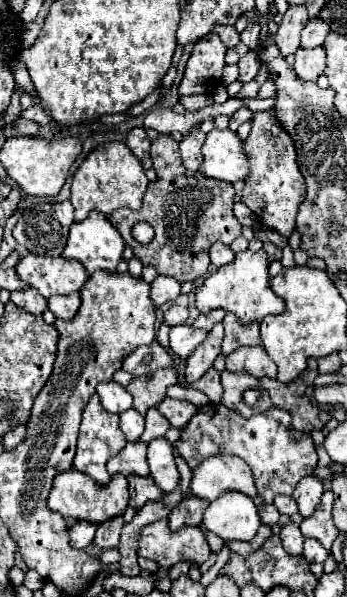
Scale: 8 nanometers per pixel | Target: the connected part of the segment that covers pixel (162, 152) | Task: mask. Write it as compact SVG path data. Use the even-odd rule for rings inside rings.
M158 135L152 141L154 171L158 179L148 183L148 191L144 195L144 207L140 211L120 209L108 215L108 221L120 231L124 243L132 247L134 257L142 261L142 265L150 265L158 271L158 275L168 275L184 281L196 281L206 275L210 257L208 251L216 241L230 245L236 237L240 237L242 225L234 219L234 187L224 181L210 181L200 173L190 173L182 167L178 143L170 135ZM138 221L146 221L156 229L156 237L148 245L140 245L132 237L132 225Z

